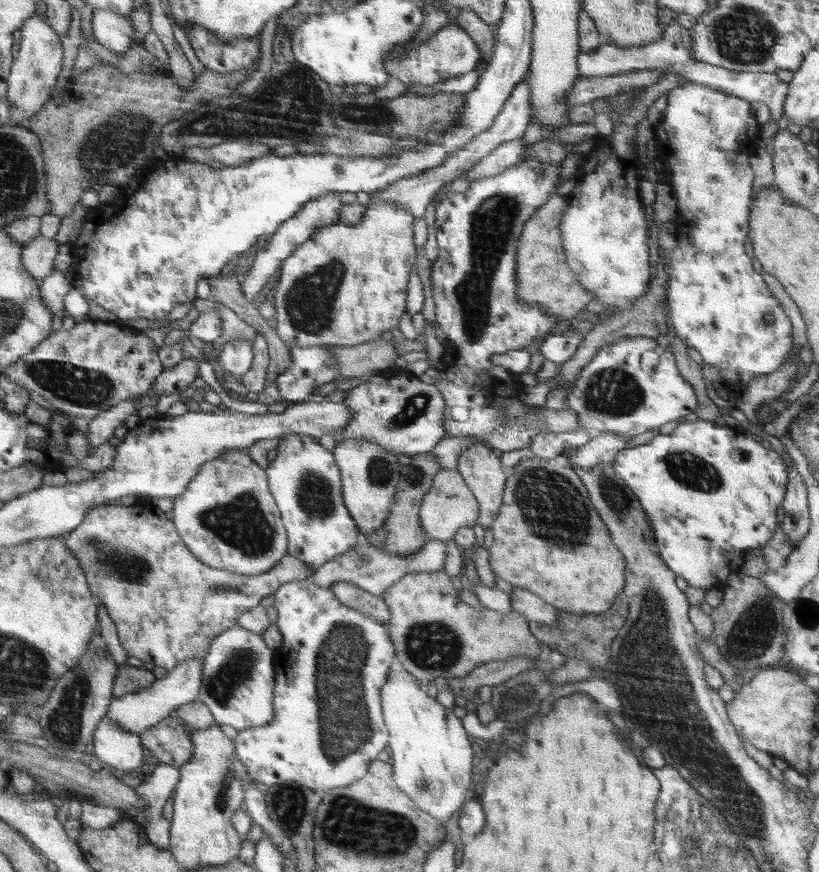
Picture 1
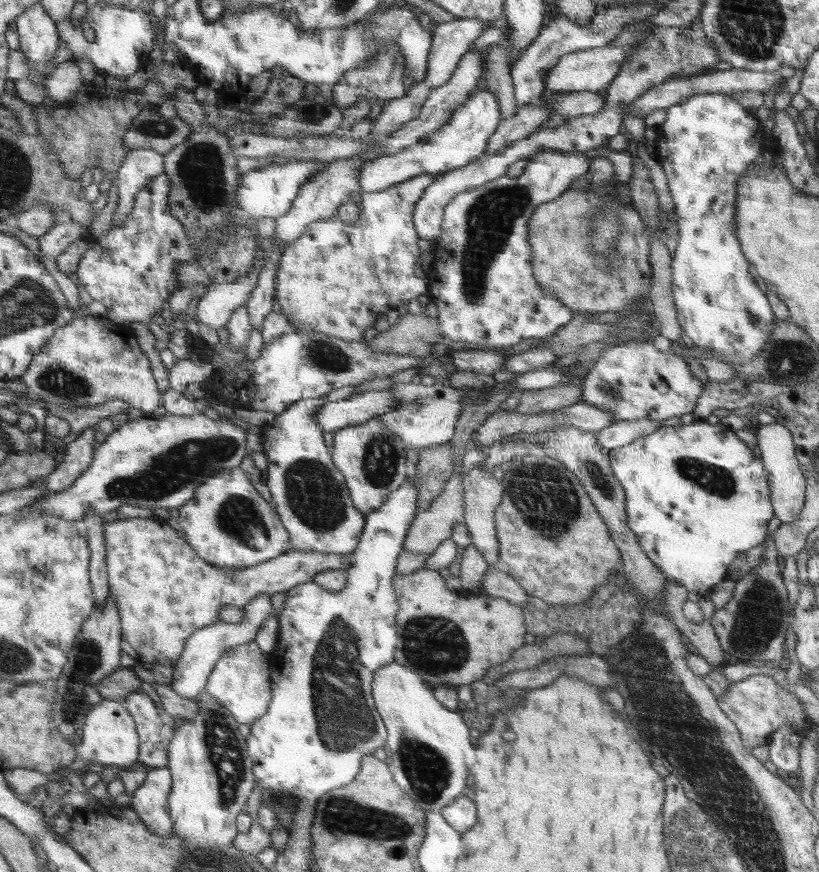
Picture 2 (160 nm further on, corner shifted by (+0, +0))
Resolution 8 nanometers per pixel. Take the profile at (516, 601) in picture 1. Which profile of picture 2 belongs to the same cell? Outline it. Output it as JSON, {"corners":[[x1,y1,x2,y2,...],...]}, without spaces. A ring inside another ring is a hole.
{"corners":[[488,569,482,581,482,592,494,598,505,598,520,607,527,605,528,593,508,573]]}

